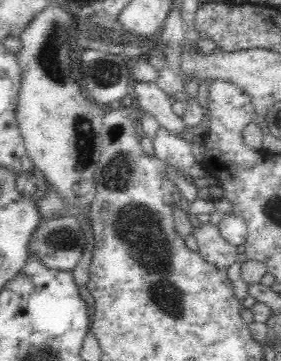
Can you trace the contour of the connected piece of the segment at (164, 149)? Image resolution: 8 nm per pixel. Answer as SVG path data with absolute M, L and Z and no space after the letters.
M161 125L156 129L156 135L152 137L152 141L156 158L160 158L162 162L184 169L186 172L196 162L191 153L190 142Z

